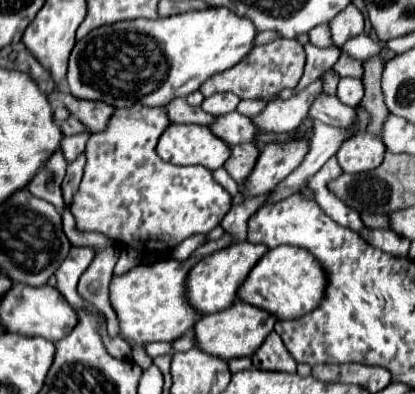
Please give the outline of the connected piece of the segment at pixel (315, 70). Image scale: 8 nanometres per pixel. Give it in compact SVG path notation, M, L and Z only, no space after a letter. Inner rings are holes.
M310 42L304 45L306 53L306 63L304 73L298 85L294 89L284 89L278 93L278 99L288 99L303 90L311 83L320 78L320 75L333 67L340 57L340 49L336 47L331 48L318 48Z

